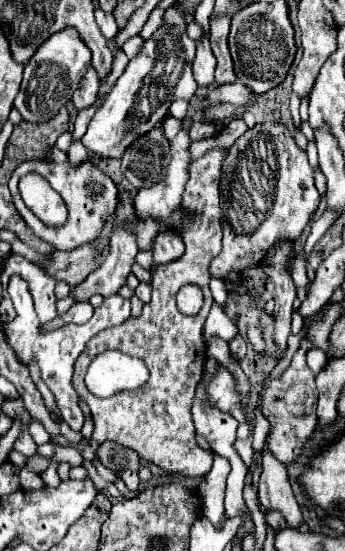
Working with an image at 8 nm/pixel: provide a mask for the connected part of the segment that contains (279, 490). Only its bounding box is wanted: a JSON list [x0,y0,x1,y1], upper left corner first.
[259,443,303,527]

